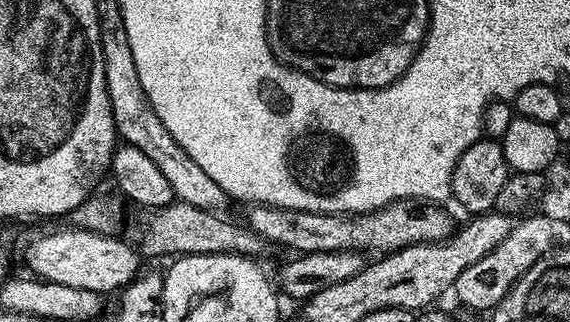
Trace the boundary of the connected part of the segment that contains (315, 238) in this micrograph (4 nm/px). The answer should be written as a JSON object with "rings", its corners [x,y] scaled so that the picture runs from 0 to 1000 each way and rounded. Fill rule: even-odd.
{"rings":[[[705,618],[695,630],[675,637],[660,655],[647,655],[642,668],[614,671],[607,661],[568,668],[565,655],[523,655],[512,643],[472,643],[467,637],[440,637],[432,646],[432,702],[444,724],[454,724],[475,755],[491,770],[505,767],[511,786],[556,786],[558,780],[665,780],[658,786],[684,786],[700,780],[705,767],[723,767],[726,755],[775,755],[789,742],[795,727],[791,680],[777,658],[770,637],[737,637],[733,627]]]}

